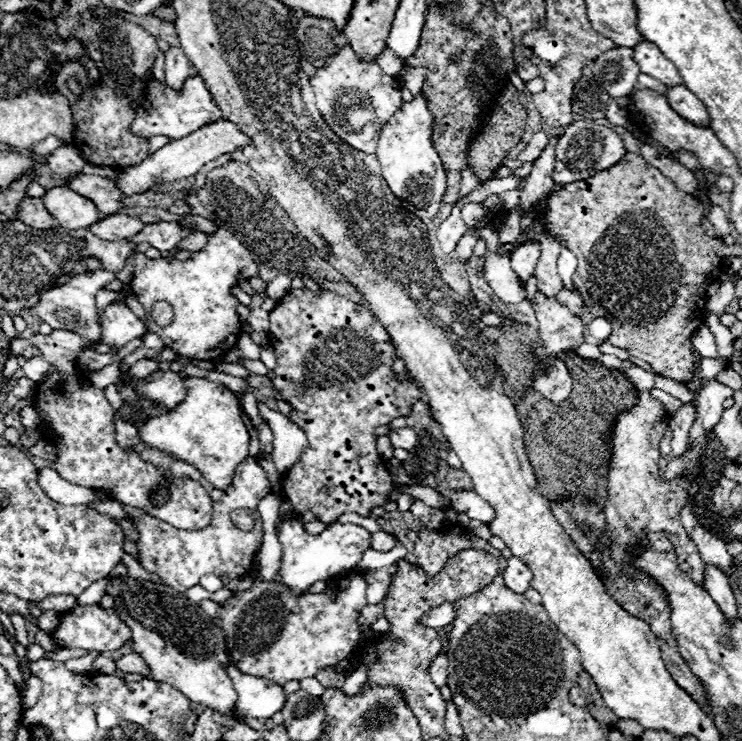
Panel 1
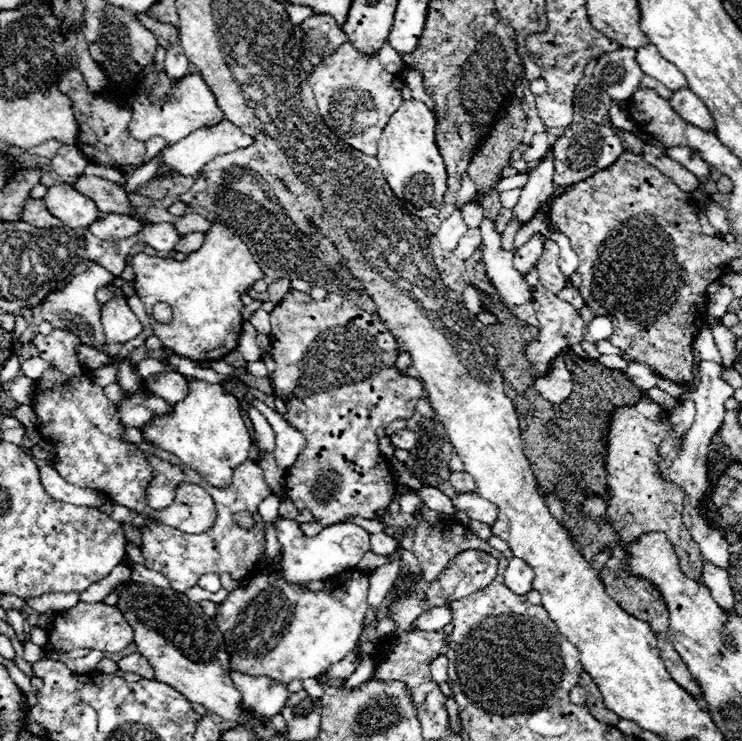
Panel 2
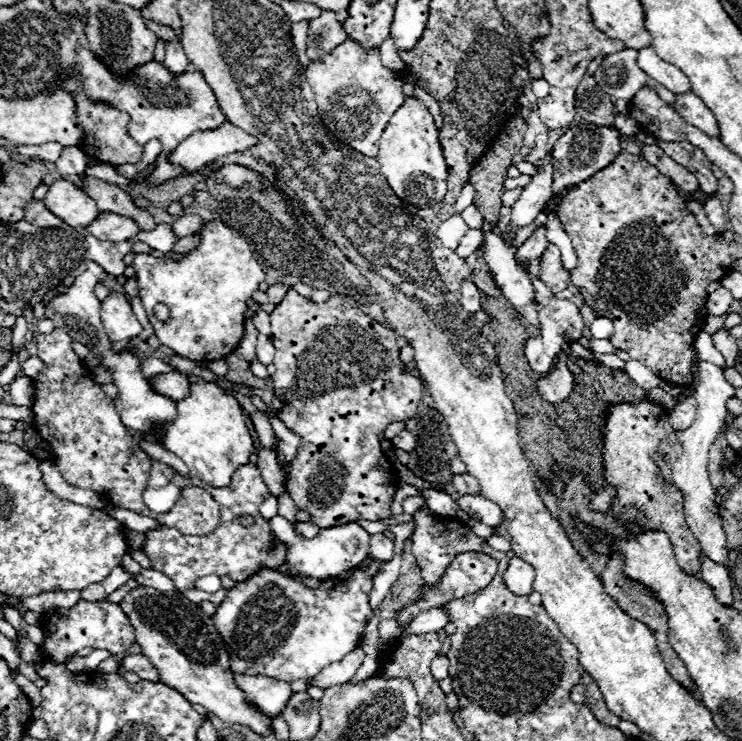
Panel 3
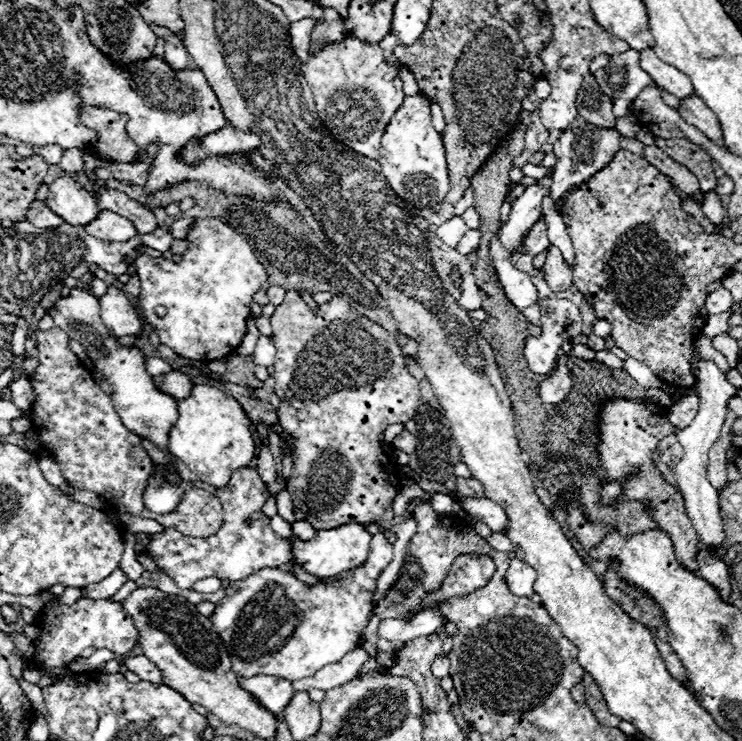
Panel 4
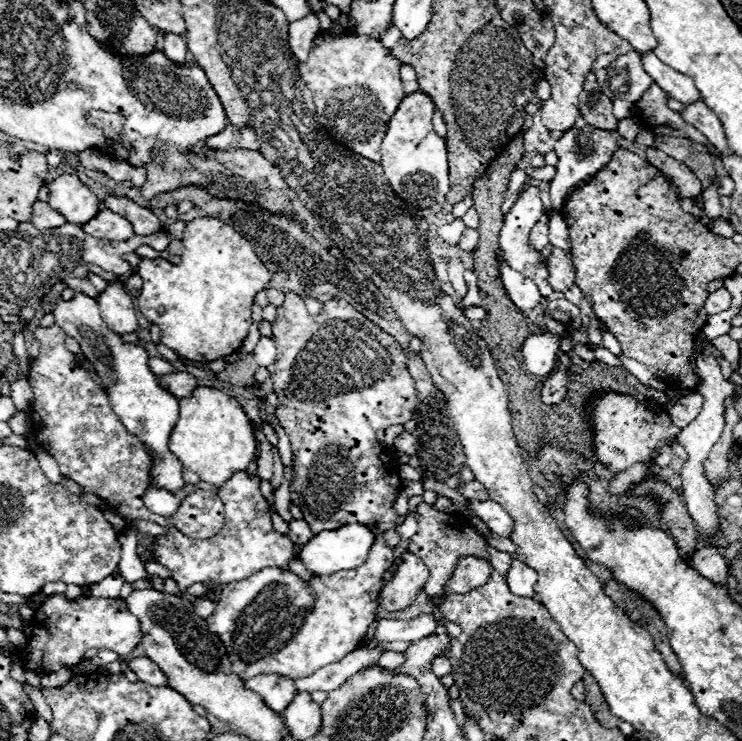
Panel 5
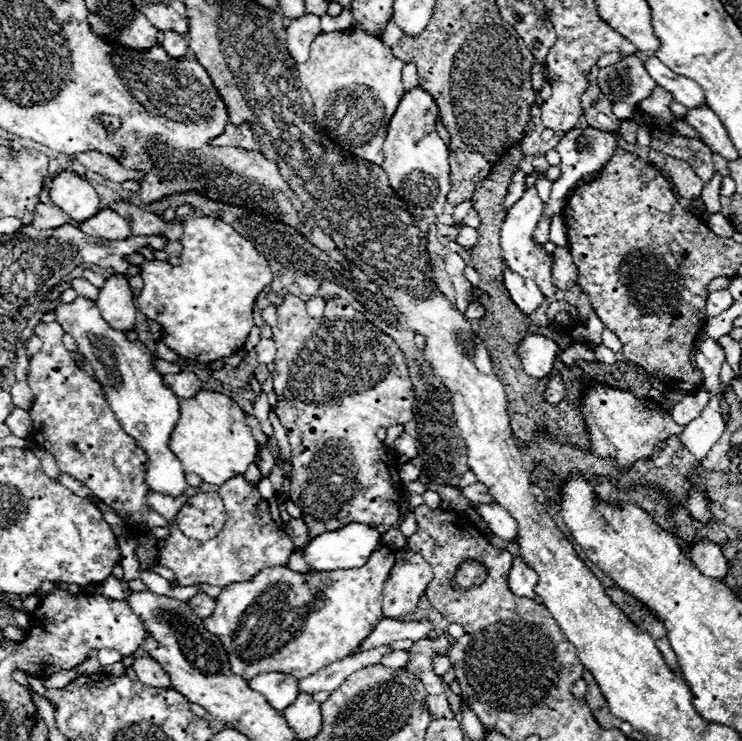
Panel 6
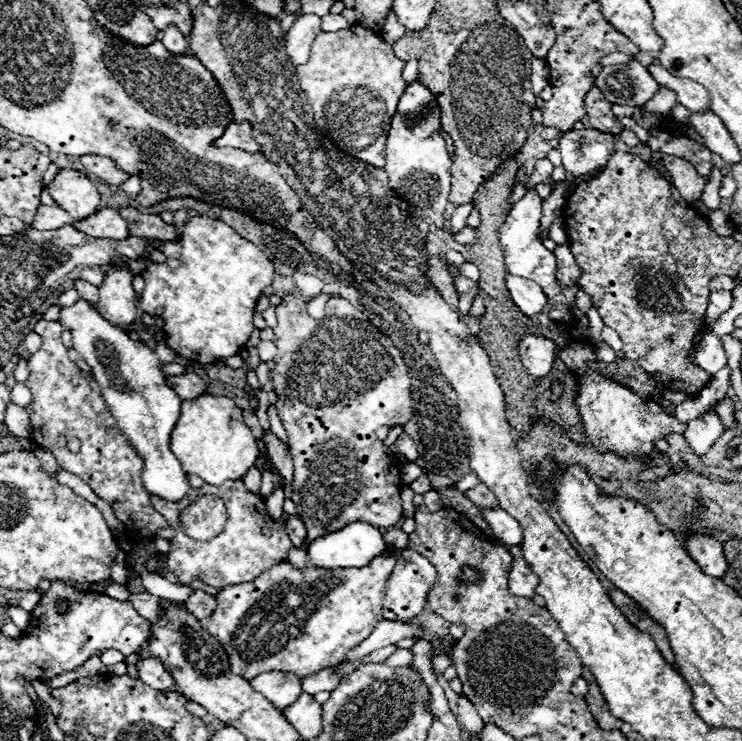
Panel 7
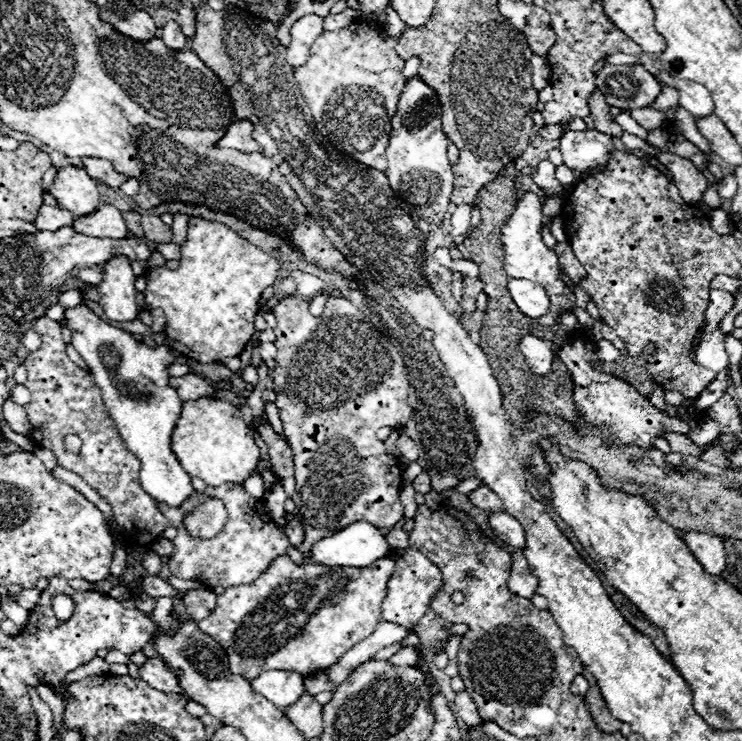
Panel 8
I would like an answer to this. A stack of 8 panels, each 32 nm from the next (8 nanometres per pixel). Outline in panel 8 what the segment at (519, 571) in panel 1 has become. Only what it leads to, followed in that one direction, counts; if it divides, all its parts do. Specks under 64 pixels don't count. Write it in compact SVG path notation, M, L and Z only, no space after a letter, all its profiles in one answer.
M514 550L512 552L512 570L510 570L510 578L508 578L508 590L514 596L532 598L536 586L538 586L538 578L530 572L526 558L522 556L520 550Z

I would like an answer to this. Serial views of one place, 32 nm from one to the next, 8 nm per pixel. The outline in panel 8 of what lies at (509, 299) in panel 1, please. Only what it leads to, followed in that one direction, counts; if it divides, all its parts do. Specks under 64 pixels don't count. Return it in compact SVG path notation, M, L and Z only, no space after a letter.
M508 278L508 290L514 304L528 318L540 318L550 308L548 294L536 282L528 282L522 278Z

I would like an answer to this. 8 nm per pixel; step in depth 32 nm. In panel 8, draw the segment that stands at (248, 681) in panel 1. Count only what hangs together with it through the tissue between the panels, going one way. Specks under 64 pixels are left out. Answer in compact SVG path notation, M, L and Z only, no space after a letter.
M284 670L263 672L254 680L250 680L250 684L254 692L262 694L280 710L294 704L304 694L304 678L300 674L292 674Z

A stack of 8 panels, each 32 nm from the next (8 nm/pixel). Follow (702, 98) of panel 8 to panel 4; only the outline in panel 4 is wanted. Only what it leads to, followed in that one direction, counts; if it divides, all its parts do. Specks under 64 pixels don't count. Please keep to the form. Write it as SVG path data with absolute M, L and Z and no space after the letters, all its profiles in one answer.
M652 48L648 50L642 50L640 52L640 68L658 84L662 86L664 90L668 90L670 94L678 96L678 98L684 98L684 96L690 96L694 94L694 88L692 88L692 82L686 74L682 74L680 70L676 70L674 66L668 66L666 62L662 62Z

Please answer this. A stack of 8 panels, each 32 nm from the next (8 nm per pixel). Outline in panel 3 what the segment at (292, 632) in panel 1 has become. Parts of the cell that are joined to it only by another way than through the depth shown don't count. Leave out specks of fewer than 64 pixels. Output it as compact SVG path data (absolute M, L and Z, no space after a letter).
M374 562L368 568L346 570L336 578L324 580L316 590L306 588L302 582L294 582L280 570L260 570L252 578L236 582L236 586L228 590L224 602L218 604L216 614L212 616L214 626L222 634L230 654L230 670L248 676L270 676L276 680L292 682L314 678L328 664L340 662L360 642L360 634L370 614L368 594L372 590L372 576L378 572L378 568L380 564Z

